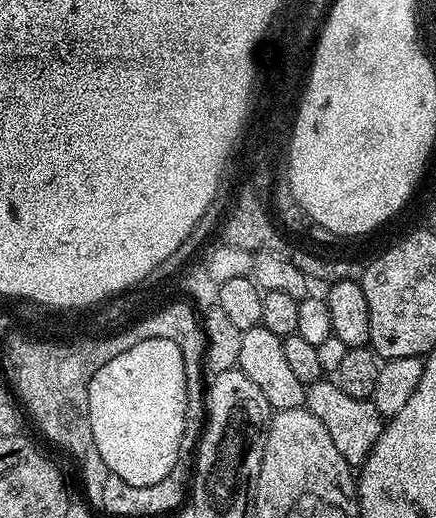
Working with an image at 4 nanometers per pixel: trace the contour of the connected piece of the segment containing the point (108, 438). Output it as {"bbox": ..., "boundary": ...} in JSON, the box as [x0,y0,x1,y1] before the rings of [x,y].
{"bbox":[89,338,187,486],"boundary":[[[157,338],[141,340],[129,351],[109,360],[93,376],[89,384],[89,420],[93,424],[93,440],[97,440],[97,452],[101,452],[101,460],[105,460],[112,475],[134,486],[157,484],[169,476],[177,464],[185,428],[187,372],[181,348],[172,340]]]}

